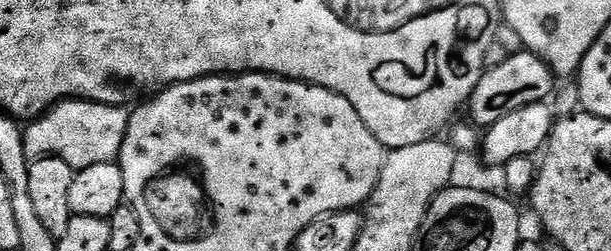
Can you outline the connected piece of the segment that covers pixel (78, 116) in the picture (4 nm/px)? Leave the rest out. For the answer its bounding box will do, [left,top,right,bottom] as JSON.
[23,99,128,171]

